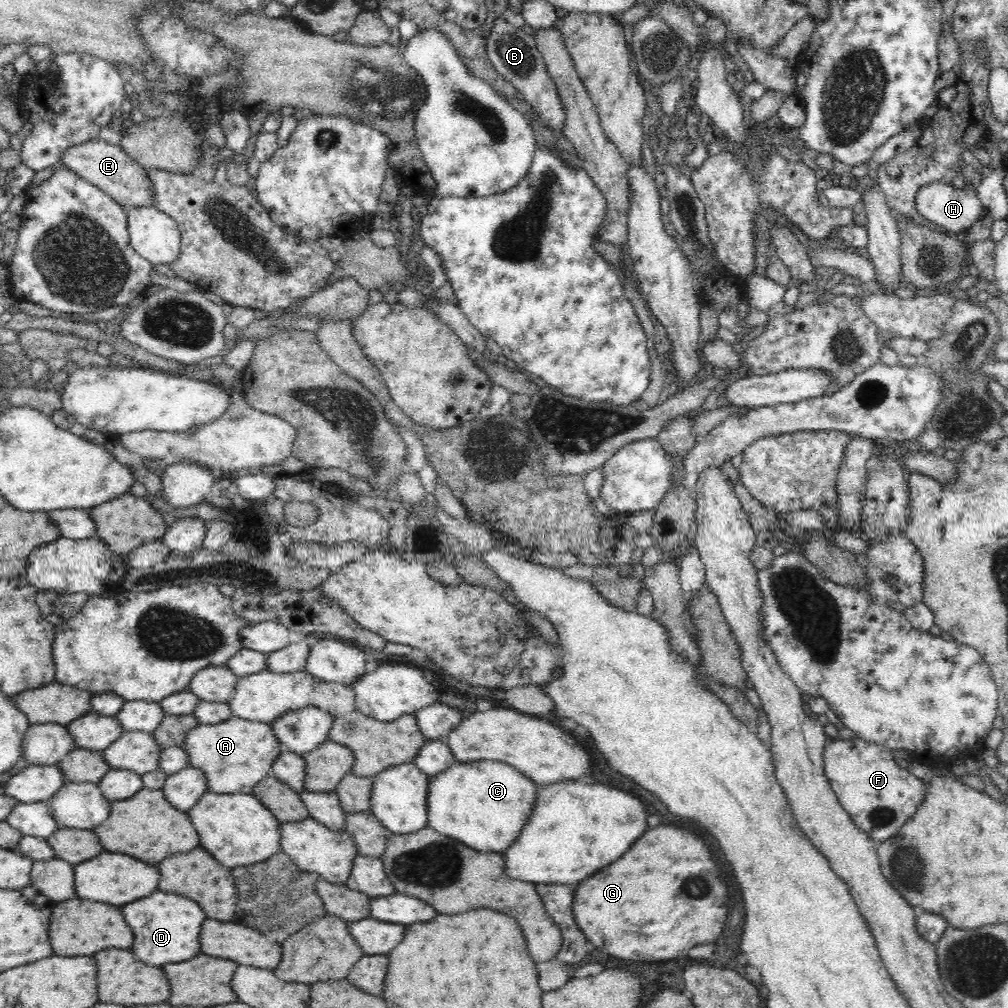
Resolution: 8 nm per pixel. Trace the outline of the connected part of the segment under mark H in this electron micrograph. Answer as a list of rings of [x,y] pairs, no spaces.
[[[945,182],[922,186],[916,194],[916,210],[936,227],[953,235],[966,233],[977,220],[988,214],[976,190],[956,189]]]

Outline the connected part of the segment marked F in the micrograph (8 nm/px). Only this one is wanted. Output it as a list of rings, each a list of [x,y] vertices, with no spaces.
[[[853,736],[851,739],[834,740],[823,752],[825,777],[836,793],[839,803],[846,809],[854,824],[877,843],[894,836],[899,828],[916,812],[925,795],[925,781],[902,769],[894,759],[895,753],[884,745],[865,742]]]

